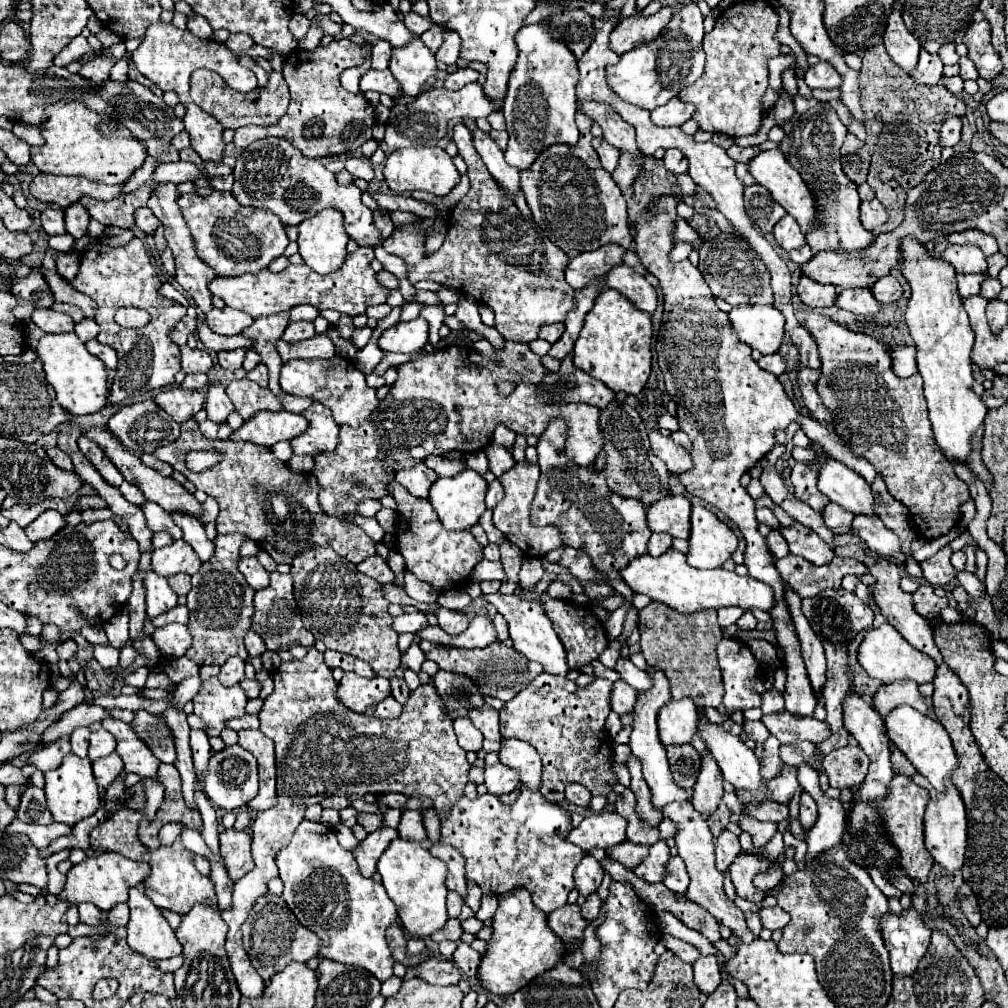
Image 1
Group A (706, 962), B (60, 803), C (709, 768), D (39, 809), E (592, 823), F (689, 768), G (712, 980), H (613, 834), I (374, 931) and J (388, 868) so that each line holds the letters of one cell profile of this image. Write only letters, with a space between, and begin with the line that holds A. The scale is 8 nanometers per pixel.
A G
B
C
D
E H
F
I
J

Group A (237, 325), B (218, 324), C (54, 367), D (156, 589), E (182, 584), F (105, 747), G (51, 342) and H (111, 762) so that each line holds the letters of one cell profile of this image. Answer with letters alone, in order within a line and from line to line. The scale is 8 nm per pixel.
A B
C G
D
E
F
H

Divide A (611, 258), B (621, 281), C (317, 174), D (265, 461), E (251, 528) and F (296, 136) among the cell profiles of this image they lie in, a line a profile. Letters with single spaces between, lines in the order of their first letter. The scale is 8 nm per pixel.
A
B
C
D E
F

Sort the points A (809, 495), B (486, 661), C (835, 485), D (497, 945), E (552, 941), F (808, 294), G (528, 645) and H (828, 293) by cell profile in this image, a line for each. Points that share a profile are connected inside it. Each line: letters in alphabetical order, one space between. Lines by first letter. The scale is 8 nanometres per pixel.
A
B
C
D E
F H
G

